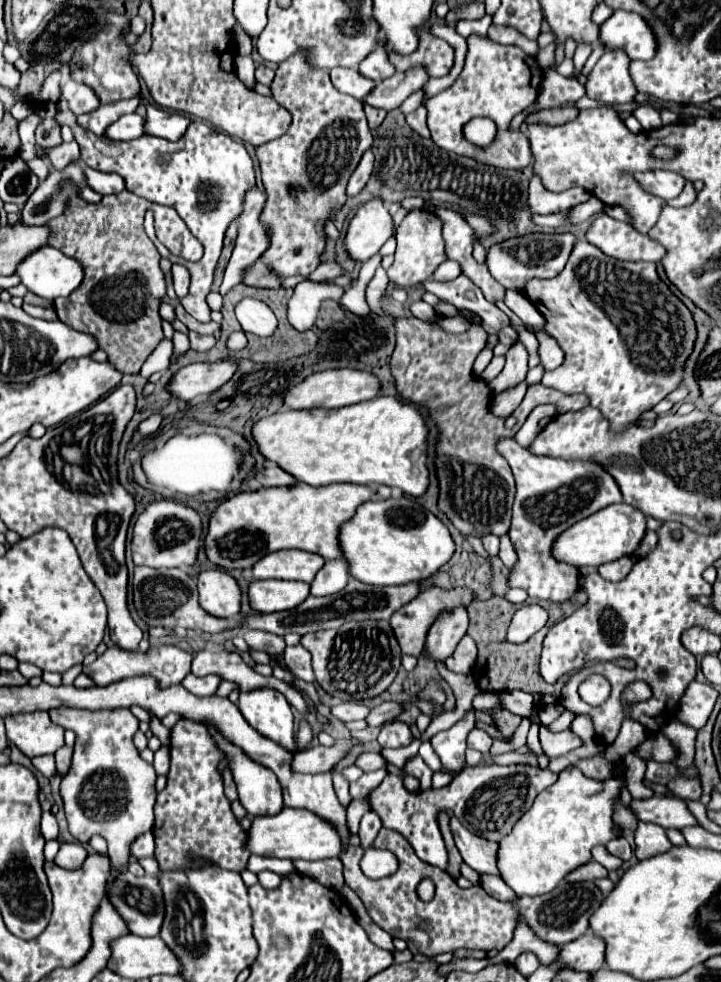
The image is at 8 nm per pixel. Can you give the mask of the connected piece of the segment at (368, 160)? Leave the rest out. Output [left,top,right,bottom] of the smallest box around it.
[347,151,373,197]

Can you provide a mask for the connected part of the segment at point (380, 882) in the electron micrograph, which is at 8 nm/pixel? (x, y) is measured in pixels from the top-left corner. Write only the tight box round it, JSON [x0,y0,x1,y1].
[339,827,603,957]

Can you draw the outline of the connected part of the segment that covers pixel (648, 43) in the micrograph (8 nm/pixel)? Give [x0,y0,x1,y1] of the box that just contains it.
[599,11,655,61]

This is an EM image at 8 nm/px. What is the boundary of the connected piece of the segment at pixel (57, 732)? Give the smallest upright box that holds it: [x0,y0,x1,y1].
[5,711,65,759]

